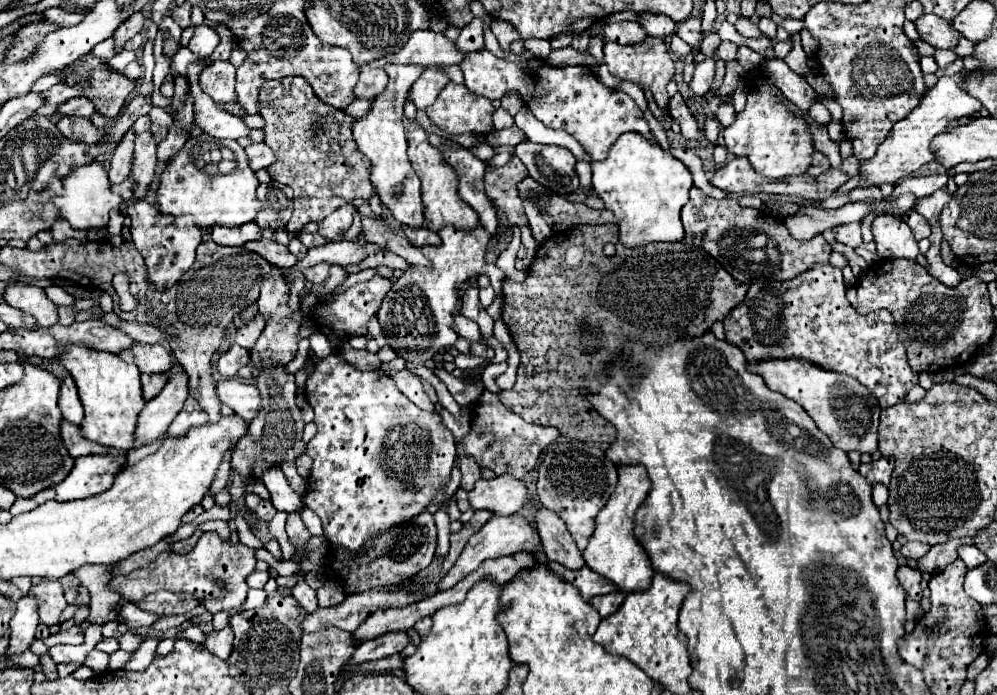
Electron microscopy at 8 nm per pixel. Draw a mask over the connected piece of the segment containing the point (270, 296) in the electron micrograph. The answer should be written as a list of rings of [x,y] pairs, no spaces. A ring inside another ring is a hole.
[[[273,266],[273,270],[263,276],[263,284],[261,284],[261,296],[257,300],[259,304],[259,312],[269,316],[267,320],[267,326],[263,330],[263,334],[259,336],[259,340],[255,342],[255,346],[249,350],[251,352],[251,362],[257,366],[257,368],[265,368],[265,366],[275,367],[278,365],[286,366],[288,362],[293,360],[295,352],[297,352],[297,344],[299,344],[299,338],[297,338],[297,332],[299,332],[299,326],[301,326],[301,314],[299,312],[293,312],[287,304],[289,304],[289,286],[283,278],[283,270]]]

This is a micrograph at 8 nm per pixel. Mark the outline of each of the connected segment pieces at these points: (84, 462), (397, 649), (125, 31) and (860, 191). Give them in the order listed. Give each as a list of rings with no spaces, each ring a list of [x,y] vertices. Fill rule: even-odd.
[[[91,454],[75,460],[69,476],[57,486],[57,500],[77,500],[101,494],[113,486],[115,476],[127,466],[127,456]]]
[[[395,632],[395,634],[383,634],[379,638],[373,638],[369,642],[363,642],[353,656],[345,662],[345,666],[349,664],[363,664],[363,662],[371,662],[371,660],[381,660],[381,658],[389,658],[395,654],[401,654],[401,650],[409,644],[409,636],[405,632]]]
[[[135,12],[135,14],[115,32],[115,40],[117,40],[115,50],[117,50],[117,52],[123,50],[123,44],[125,44],[129,38],[133,38],[135,34],[139,34],[139,32],[145,28],[147,18],[149,18],[147,12]]]
[[[855,188],[849,192],[851,200],[863,200],[863,202],[875,202],[875,200],[883,200],[883,194],[879,188]]]

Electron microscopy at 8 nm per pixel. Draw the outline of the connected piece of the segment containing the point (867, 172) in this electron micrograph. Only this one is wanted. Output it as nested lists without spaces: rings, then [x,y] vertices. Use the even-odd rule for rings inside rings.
[[[967,72],[955,74],[955,76],[943,76],[939,78],[939,82],[927,90],[927,94],[923,96],[923,102],[919,108],[915,108],[905,120],[899,120],[889,138],[879,144],[877,154],[869,160],[861,160],[859,162],[859,174],[863,176],[863,182],[859,186],[881,186],[881,184],[893,184],[903,180],[905,176],[913,174],[915,170],[919,170],[923,164],[933,160],[933,152],[929,150],[931,140],[943,132],[949,122],[959,120],[961,116],[969,116],[981,110],[979,100],[975,100],[971,94],[967,94],[965,90],[959,88],[959,82],[967,76]]]

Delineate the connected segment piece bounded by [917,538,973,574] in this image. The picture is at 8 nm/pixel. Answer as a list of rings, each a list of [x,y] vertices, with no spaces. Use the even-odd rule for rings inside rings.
[[[963,538],[963,540],[949,540],[947,544],[933,546],[923,558],[917,560],[917,568],[921,572],[929,572],[929,574],[943,570],[947,564],[951,564],[957,558],[957,548],[959,548],[959,544],[965,544],[965,542],[973,544],[971,538]]]

